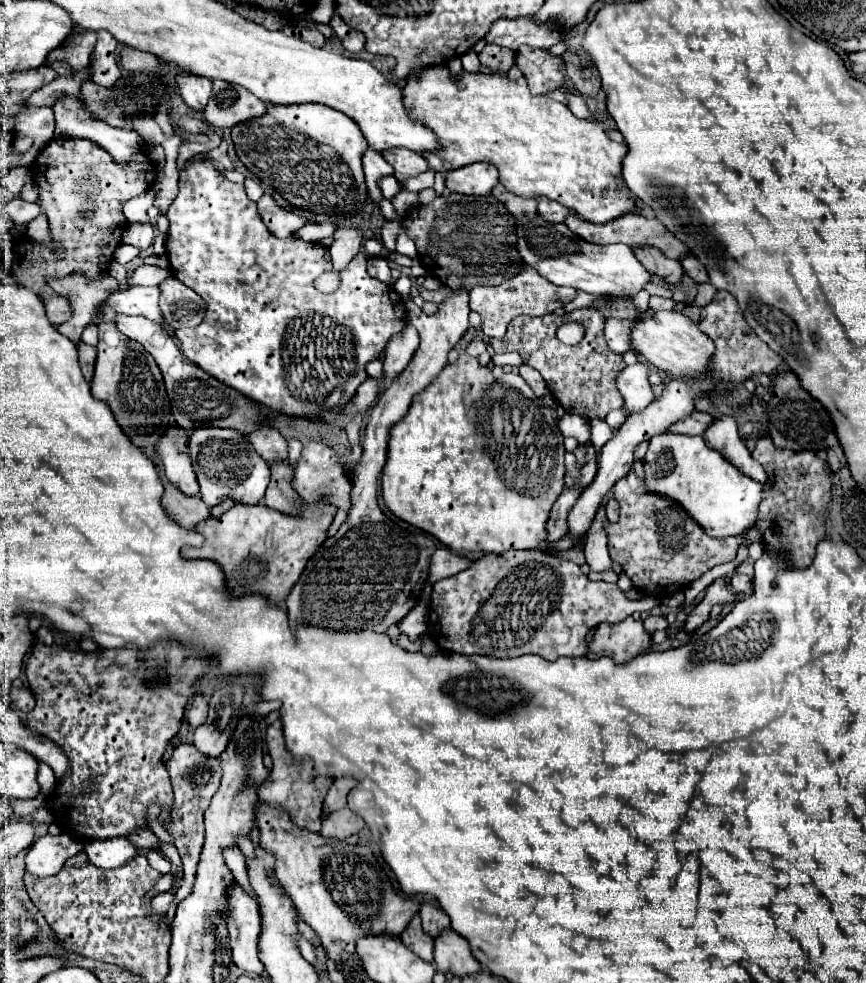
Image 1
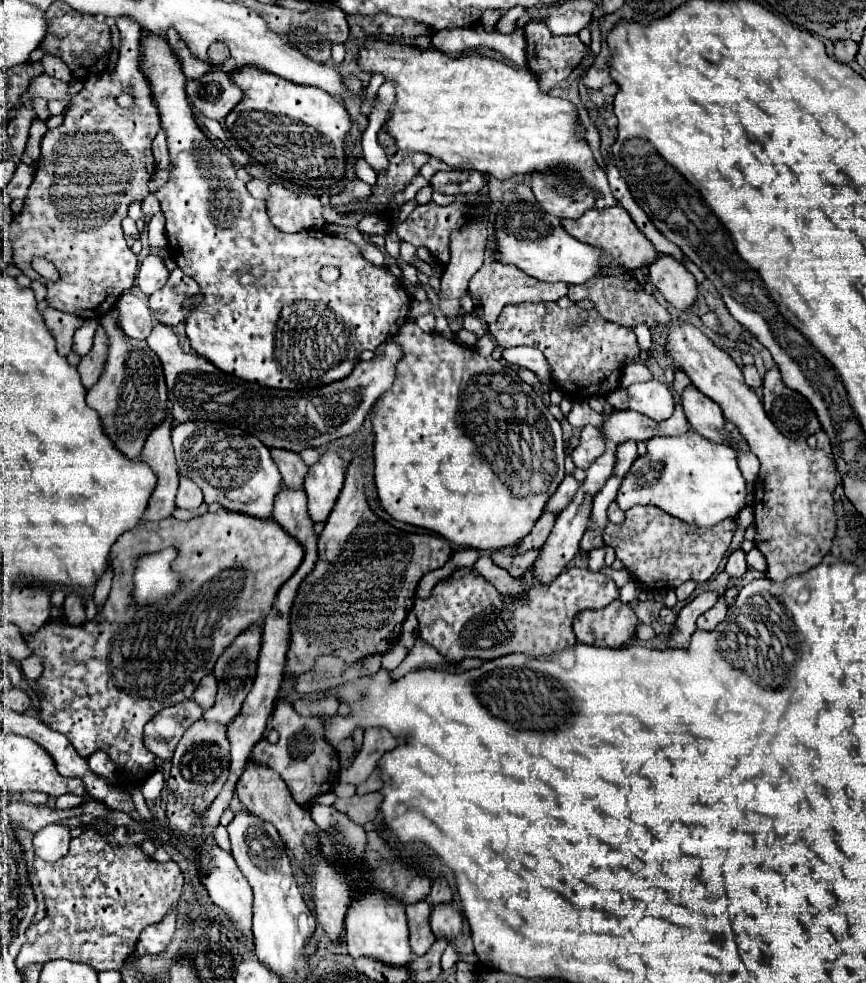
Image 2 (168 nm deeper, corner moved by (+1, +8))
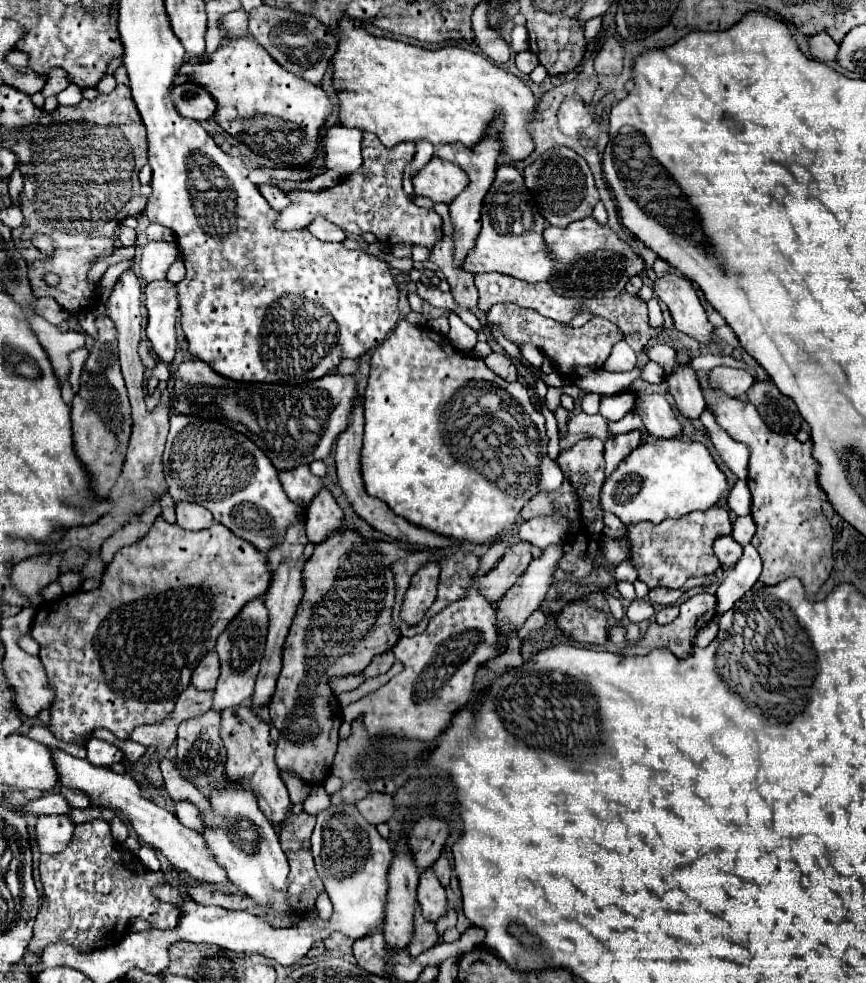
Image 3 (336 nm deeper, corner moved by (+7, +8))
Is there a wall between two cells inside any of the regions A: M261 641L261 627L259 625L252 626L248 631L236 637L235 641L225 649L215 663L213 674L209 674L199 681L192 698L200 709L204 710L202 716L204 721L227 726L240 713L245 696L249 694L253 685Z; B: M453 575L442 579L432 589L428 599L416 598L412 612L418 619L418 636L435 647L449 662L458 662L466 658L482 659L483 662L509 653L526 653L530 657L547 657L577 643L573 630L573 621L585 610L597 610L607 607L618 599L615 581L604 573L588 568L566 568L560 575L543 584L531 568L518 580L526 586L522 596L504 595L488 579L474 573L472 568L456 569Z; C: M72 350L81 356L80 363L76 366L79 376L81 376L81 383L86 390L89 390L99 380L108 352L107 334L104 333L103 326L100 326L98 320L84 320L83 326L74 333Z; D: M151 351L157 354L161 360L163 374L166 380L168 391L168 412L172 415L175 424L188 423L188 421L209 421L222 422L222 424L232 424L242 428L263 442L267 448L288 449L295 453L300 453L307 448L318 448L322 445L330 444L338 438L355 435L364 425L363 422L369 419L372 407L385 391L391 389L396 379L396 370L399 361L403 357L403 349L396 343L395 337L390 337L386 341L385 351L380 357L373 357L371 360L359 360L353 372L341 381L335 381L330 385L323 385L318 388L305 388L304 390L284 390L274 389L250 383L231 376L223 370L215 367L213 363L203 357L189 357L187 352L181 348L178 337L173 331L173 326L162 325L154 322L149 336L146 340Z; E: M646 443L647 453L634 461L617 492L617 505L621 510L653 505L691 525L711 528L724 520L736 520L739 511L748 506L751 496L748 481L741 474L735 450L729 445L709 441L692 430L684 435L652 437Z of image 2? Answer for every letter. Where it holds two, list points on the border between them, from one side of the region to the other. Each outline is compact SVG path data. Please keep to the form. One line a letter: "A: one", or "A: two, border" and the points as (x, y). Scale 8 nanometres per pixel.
A: two, border (211, 674), (215, 678), (217, 690), (214, 703), (204, 711)
B: one
C: two, border (99, 325), (93, 335), (93, 342), (90, 348), (81, 356)
D: one
E: one

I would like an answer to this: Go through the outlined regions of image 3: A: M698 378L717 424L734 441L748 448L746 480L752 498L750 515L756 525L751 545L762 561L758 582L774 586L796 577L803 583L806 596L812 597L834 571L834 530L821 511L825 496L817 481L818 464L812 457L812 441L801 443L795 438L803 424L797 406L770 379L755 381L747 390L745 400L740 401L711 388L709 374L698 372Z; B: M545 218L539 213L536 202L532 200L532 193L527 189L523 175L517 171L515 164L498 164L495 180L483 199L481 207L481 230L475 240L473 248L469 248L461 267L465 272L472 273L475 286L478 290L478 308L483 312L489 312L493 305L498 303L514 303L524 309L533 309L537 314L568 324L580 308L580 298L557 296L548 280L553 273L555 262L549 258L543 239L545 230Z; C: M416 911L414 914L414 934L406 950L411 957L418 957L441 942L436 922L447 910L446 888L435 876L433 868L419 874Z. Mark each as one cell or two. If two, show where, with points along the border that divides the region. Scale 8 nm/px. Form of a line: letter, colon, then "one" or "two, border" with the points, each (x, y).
A: two, border (745, 398), (771, 429), (780, 433), (790, 433), (794, 436)
B: two, border (474, 276), (479, 272), (500, 271), (526, 282), (547, 282)
C: two, border (419, 904), (421, 913), (429, 920), (435, 922)

